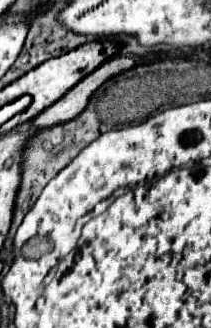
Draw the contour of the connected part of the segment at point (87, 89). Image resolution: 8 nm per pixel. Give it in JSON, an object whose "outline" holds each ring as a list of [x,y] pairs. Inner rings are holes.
{"outline":[[[114,57],[106,63],[102,63],[98,69],[88,73],[78,85],[74,85],[62,99],[58,99],[54,105],[50,105],[46,111],[42,111],[32,121],[30,129],[34,129],[34,125],[38,125],[38,129],[42,129],[42,125],[56,125],[58,121],[68,121],[70,117],[76,117],[86,107],[90,93],[94,93],[94,89],[98,89],[98,85],[102,85],[102,81],[110,79],[114,73],[130,69],[136,63],[140,63],[140,59],[136,59],[136,57]]]}

